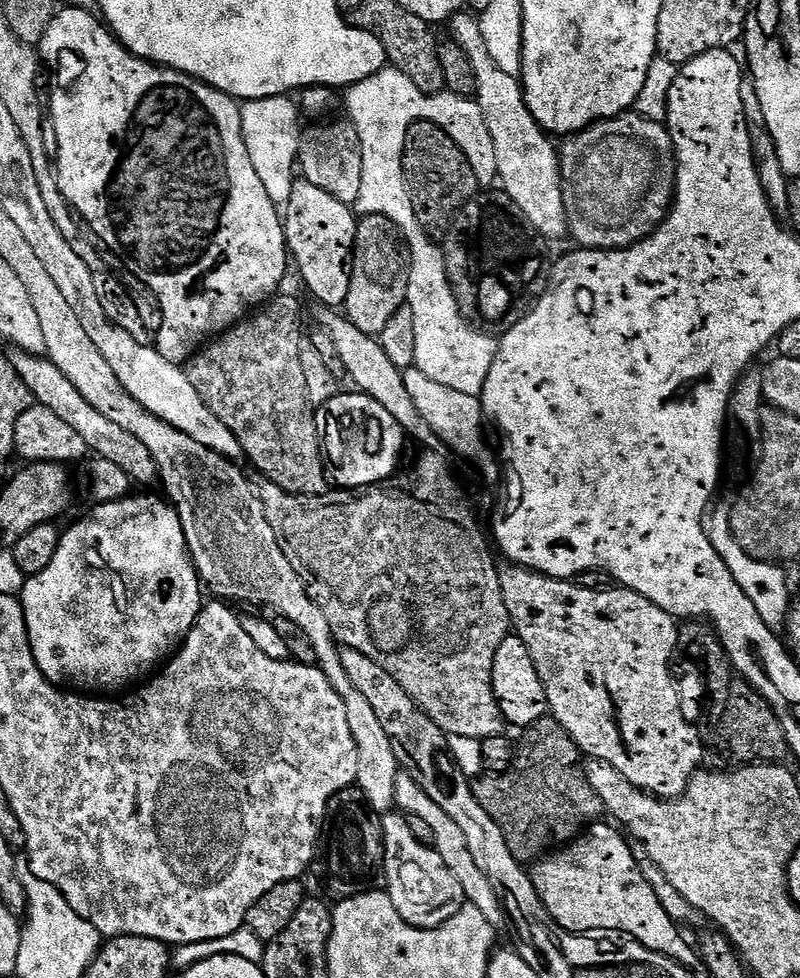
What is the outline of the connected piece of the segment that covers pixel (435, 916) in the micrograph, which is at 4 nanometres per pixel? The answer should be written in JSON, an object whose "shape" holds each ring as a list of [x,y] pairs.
{"shape":[[[393,810],[383,817],[385,845],[396,844],[396,868],[391,869],[386,891],[406,922],[415,928],[438,928],[454,918],[466,903],[464,887],[454,870],[440,857],[431,843],[420,839],[410,825],[409,817]]]}

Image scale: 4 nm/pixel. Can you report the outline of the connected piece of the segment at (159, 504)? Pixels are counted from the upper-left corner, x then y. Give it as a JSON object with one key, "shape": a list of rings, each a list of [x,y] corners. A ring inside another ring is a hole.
{"shape":[[[129,494],[123,500],[115,500],[109,504],[96,504],[93,512],[85,520],[78,521],[69,532],[67,529],[61,535],[60,549],[54,556],[54,562],[50,562],[46,570],[31,575],[24,584],[24,617],[28,622],[28,636],[32,639],[32,653],[38,666],[53,684],[67,686],[80,694],[124,694],[135,689],[141,682],[147,681],[181,647],[182,641],[192,631],[206,603],[200,573],[190,551],[190,536],[181,513],[177,509],[176,513],[160,496],[136,495]]]}

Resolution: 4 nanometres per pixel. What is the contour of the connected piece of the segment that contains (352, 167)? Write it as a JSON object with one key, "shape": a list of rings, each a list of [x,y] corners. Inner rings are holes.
{"shape":[[[343,118],[337,124],[324,124],[321,128],[307,129],[300,146],[299,171],[309,184],[334,194],[343,204],[355,205],[362,194],[363,162],[366,157],[360,131],[351,119]]]}

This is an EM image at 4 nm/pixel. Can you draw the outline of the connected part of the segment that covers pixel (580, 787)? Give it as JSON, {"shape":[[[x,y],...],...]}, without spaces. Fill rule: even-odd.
{"shape":[[[548,723],[539,729],[540,737],[528,765],[526,760],[519,770],[481,774],[472,780],[474,798],[498,822],[510,850],[522,862],[539,861],[553,850],[573,843],[605,815],[604,803],[590,782],[586,757],[576,740],[560,724]]]}

